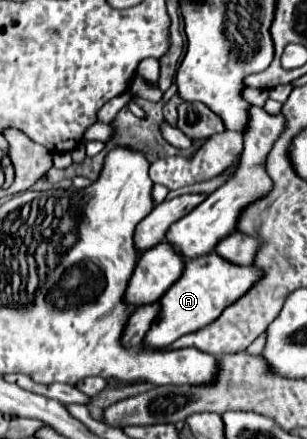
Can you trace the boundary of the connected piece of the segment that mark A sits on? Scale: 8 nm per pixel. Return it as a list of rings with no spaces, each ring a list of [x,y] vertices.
[[[209,253],[197,259],[189,259],[181,279],[163,295],[159,319],[151,325],[151,331],[145,335],[143,343],[149,347],[167,347],[177,341],[181,335],[199,331],[207,323],[219,319],[225,307],[239,301],[259,279],[263,277],[263,269],[257,265],[235,265],[223,259],[217,253]]]

